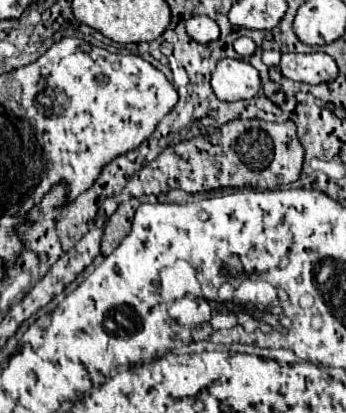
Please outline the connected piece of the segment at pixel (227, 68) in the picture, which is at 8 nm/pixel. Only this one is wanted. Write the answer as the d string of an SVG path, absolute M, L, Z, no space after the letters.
M221 59L211 77L211 87L221 101L251 99L259 91L259 73L245 59Z

